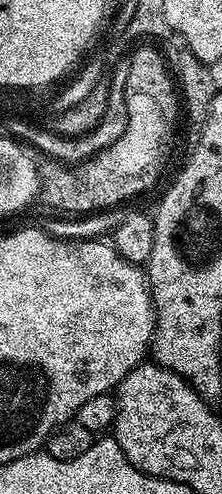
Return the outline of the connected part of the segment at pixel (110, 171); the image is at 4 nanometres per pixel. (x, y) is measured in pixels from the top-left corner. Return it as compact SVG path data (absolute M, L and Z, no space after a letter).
M141 45L128 57L131 71L126 85L127 121L126 130L115 143L92 154L84 161L74 164L73 173L68 173L57 161L41 161L40 200L49 205L58 205L65 215L88 215L94 211L120 206L128 197L137 197L157 181L169 148L173 145L173 132L179 117L179 93L171 76L170 66L163 53L149 45Z

